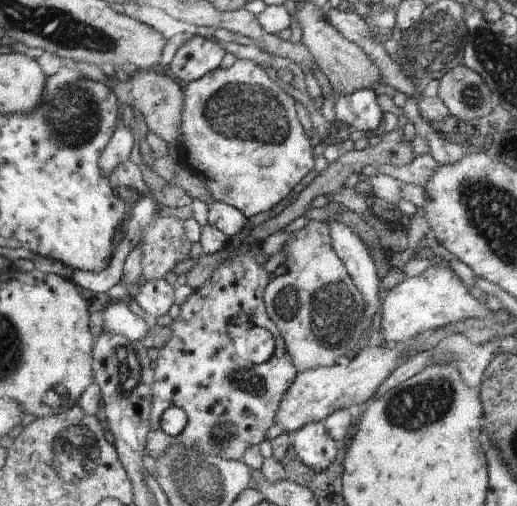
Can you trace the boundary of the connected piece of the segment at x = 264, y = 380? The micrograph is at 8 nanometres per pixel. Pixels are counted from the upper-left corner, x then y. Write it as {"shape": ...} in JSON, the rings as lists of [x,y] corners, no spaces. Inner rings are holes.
{"shape":[[[252,218],[244,224],[244,228],[236,236],[228,240],[227,246],[222,250],[224,260],[212,270],[212,276],[208,278],[202,288],[196,288],[188,295],[188,298],[180,305],[180,312],[168,326],[170,338],[164,342],[162,348],[158,348],[156,368],[154,369],[154,381],[151,385],[152,410],[150,410],[150,431],[146,438],[146,450],[148,454],[158,460],[162,458],[168,448],[182,446],[182,448],[194,448],[196,451],[220,456],[234,461],[242,461],[244,452],[250,446],[259,445],[266,441],[266,431],[270,430],[276,420],[278,404],[284,396],[284,392],[294,384],[294,378],[298,374],[296,368],[286,352],[285,344],[278,328],[267,316],[263,302],[266,286],[270,283],[270,274],[256,262],[258,244],[250,246],[250,252],[244,249],[245,240],[252,234],[253,226],[259,220]],[[235,314],[246,314],[250,326],[262,327],[276,340],[276,349],[272,357],[264,364],[250,366],[248,362],[238,362],[236,352],[232,350],[230,338],[226,335],[226,323]],[[178,406],[186,412],[188,424],[179,436],[172,437],[164,433],[161,428],[162,414],[171,408]]]}

